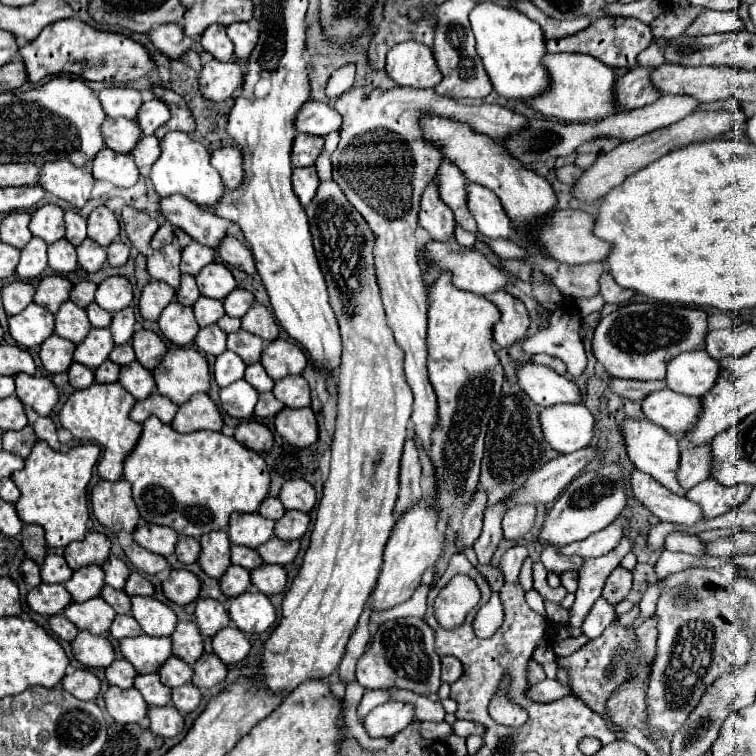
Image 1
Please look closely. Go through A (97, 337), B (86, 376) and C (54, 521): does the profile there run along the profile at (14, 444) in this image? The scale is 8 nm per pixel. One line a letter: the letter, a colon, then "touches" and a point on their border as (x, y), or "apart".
A: apart
B: apart
C: touches (31, 450)

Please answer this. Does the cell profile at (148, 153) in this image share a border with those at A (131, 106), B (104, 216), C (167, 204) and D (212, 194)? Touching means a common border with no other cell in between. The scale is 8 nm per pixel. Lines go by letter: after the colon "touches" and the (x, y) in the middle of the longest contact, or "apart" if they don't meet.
A: apart
B: apart
C: apart
D: touches (158, 155)

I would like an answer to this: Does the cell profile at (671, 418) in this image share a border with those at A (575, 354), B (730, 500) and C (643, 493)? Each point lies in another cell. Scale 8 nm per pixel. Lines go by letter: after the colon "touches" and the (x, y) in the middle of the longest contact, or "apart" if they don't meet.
A: apart
B: apart
C: apart

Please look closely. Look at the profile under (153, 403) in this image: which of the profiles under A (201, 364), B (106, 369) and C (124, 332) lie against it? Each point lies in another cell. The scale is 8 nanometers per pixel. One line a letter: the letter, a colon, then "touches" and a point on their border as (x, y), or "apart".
A: touches (167, 397)
B: apart
C: apart

